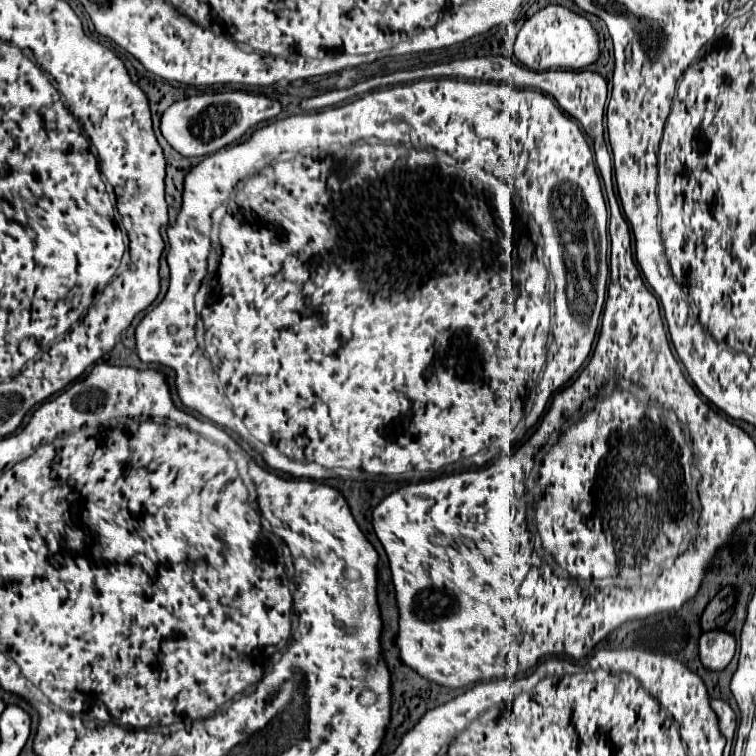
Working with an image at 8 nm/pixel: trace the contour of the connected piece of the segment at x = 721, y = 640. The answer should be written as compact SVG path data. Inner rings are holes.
M707 631L699 637L699 661L709 671L721 671L735 655L735 639L725 631Z

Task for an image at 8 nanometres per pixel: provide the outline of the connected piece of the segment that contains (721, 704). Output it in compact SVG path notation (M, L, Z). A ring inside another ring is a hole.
M713 699L713 701L711 701L711 709L713 709L715 715L717 715L721 733L723 733L727 739L731 739L731 737L735 735L735 727L737 727L733 709L731 709L725 701L721 701L721 699Z

